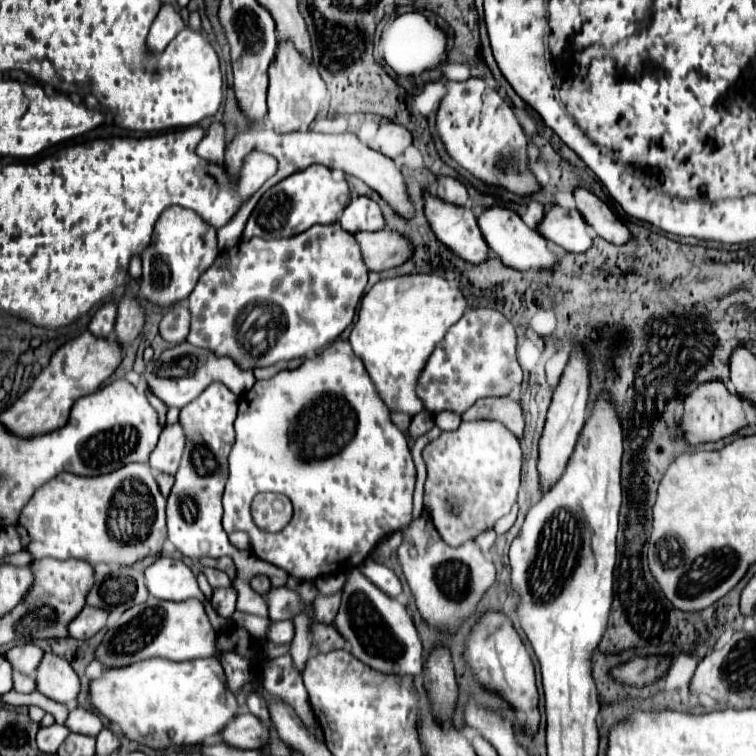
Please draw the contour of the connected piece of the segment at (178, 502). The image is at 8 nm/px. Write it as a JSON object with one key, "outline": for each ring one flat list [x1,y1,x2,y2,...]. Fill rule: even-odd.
{"outline":[[221,382,211,384,197,400,181,408,179,422,185,430,185,452,179,464,179,470,175,474,173,490,167,498,167,540,187,558,221,558,229,556,237,568,237,580,233,587,237,590,236,609,239,612,255,614,255,616,267,616,267,604,265,598,257,592,253,592,249,582,252,577,259,574,267,574,271,585,275,587,284,586,288,574,285,570,259,560,249,550,237,550,227,533,221,526,221,496,227,480,227,456,235,442,235,430,233,422,237,416,237,396,223,386]]}

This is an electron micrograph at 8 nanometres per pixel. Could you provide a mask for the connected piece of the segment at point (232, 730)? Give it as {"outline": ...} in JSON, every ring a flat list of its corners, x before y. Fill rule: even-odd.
{"outline":[[241,712,223,730,223,742,245,750,259,750,269,740,271,740,271,726,261,722,257,716,249,712]]}

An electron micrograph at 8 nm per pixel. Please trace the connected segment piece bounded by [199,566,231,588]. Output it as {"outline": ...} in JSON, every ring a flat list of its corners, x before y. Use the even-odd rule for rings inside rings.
{"outline":[[199,566,199,572,203,572,203,574,205,574,205,578,209,580,209,584,211,584,213,588,221,588,221,586,229,586,229,584,231,584,229,576,227,576,225,572,217,570,217,568,207,568,207,566]]}

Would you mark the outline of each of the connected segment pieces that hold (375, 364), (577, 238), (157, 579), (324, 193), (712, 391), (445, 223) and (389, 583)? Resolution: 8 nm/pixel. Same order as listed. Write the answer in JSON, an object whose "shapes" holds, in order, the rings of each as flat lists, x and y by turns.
{"shapes":[[[411,274,411,276,397,276,397,278,385,278,379,280,361,300,359,306,359,318,351,330,349,344,353,352,363,360,365,370,369,372,381,400,391,410,401,410,409,416,415,416,421,412,423,404,415,396,415,382,425,366,429,354,433,352,435,344,445,336,445,332,463,316,467,310,467,300,459,292,459,288,451,286,445,278,435,274]],[[553,206,543,222,539,224,539,232,563,248,565,252,587,252,593,246,595,234,591,226,583,220,579,210,567,210,561,206]],[[161,556,151,566,147,566,145,584,149,594,159,600,205,600,195,574,181,560,167,556]],[[313,164,301,172,295,172,269,188,255,210,251,212,247,226,243,230,243,240,249,240,253,236,259,238,287,238,305,232,307,228,315,224,333,224,337,220,337,214,349,204,349,186,345,180,333,180,331,170]],[[721,382,701,384,693,394,689,394,683,402,683,412,681,412,679,420,681,420,679,422,681,430,687,434,687,440,691,444,721,440,721,438,737,432,739,428,743,428,747,424,741,398,731,394]],[[425,192,425,214,435,236,469,264,483,264,489,258,489,246,469,208,457,208]],[[365,560,361,564,361,572,377,586,381,588,387,596,397,596,401,592,401,582,399,578,395,576,395,572,391,568,387,568,385,564,379,564,379,562,373,562,373,560]]]}

